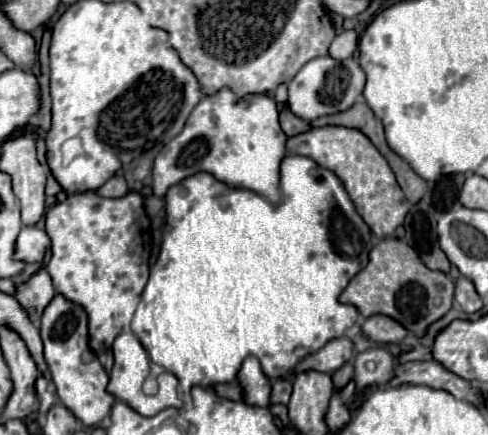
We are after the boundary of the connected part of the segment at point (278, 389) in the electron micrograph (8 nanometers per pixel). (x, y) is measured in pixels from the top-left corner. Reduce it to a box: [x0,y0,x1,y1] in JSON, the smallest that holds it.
[272,380,292,404]

